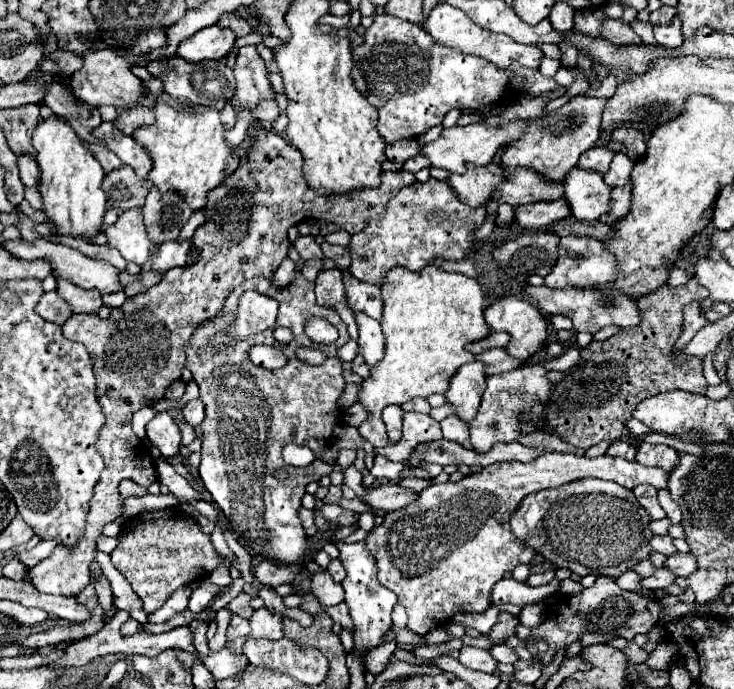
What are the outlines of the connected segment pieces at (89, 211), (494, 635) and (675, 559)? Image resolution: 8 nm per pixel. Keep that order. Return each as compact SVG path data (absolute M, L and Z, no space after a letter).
M58 116L42 120L32 134L36 162L40 168L40 196L46 222L52 224L52 234L72 238L94 238L102 232L106 212L106 196L102 192L104 170L100 162L80 144L78 134Z
M500 612L496 624L488 632L488 638L492 644L504 644L508 638L516 636L516 626L520 624L518 616L512 616L508 612Z
M674 552L672 556L666 558L664 566L668 570L672 570L676 576L690 576L694 570L696 570L696 558L692 554L680 554L680 552Z

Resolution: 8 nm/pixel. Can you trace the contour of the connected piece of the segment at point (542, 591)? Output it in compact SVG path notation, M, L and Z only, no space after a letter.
M504 578L500 580L496 586L494 586L494 592L492 592L492 600L496 604L504 604L504 602L510 602L510 604L518 604L518 606L526 606L526 604L534 604L534 602L542 602L544 598L556 594L560 590L560 580L550 580L548 584L544 586L538 586L538 588L532 588L532 586L526 586L522 582L516 582L514 578Z

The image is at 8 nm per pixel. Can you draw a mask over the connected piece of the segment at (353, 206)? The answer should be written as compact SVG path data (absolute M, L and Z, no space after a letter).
M260 132L258 138L254 140L252 148L248 150L248 162L240 164L238 170L228 176L226 184L214 190L208 198L208 204L204 208L206 212L206 224L200 226L192 238L196 250L200 252L200 260L192 266L184 268L172 268L164 274L162 282L146 290L144 294L138 294L134 298L128 298L120 308L114 308L108 320L100 320L96 314L74 314L64 326L62 332L68 340L80 342L88 348L92 366L94 366L94 376L96 376L96 396L102 406L102 414L106 416L104 428L96 440L96 450L104 458L104 470L100 474L98 484L94 486L94 498L90 502L90 514L88 514L88 524L86 524L86 534L78 542L76 548L66 550L64 546L56 546L52 556L42 560L30 570L30 582L36 590L44 594L60 594L60 596L78 596L86 584L92 580L90 578L90 564L96 556L96 540L102 534L102 528L110 522L114 522L118 516L122 516L122 496L118 492L118 484L126 478L134 480L140 486L150 486L156 482L156 468L154 462L142 462L142 456L138 456L140 450L140 440L134 440L134 432L130 428L132 414L144 406L148 406L154 400L164 398L166 388L180 380L182 368L186 364L186 348L190 344L190 336L196 330L198 324L202 324L208 318L214 318L222 308L228 298L228 294L240 286L242 282L250 278L272 278L282 260L288 256L288 250L292 242L288 240L288 228L296 226L300 222L308 220L328 220L340 224L346 232L356 234L360 232L370 218L382 216L388 200L400 192L400 188L406 188L416 182L414 174L398 170L398 172L384 172L382 174L382 184L380 188L368 188L368 190L358 190L350 192L346 196L320 196L316 190L308 188L302 176L302 154L290 146L282 136L274 132Z

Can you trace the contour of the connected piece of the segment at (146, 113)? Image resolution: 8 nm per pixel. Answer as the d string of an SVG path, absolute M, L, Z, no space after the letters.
M128 108L122 110L118 114L118 118L114 120L114 124L118 126L118 130L122 130L124 134L132 134L136 128L144 126L144 124L152 124L152 110L148 108Z

